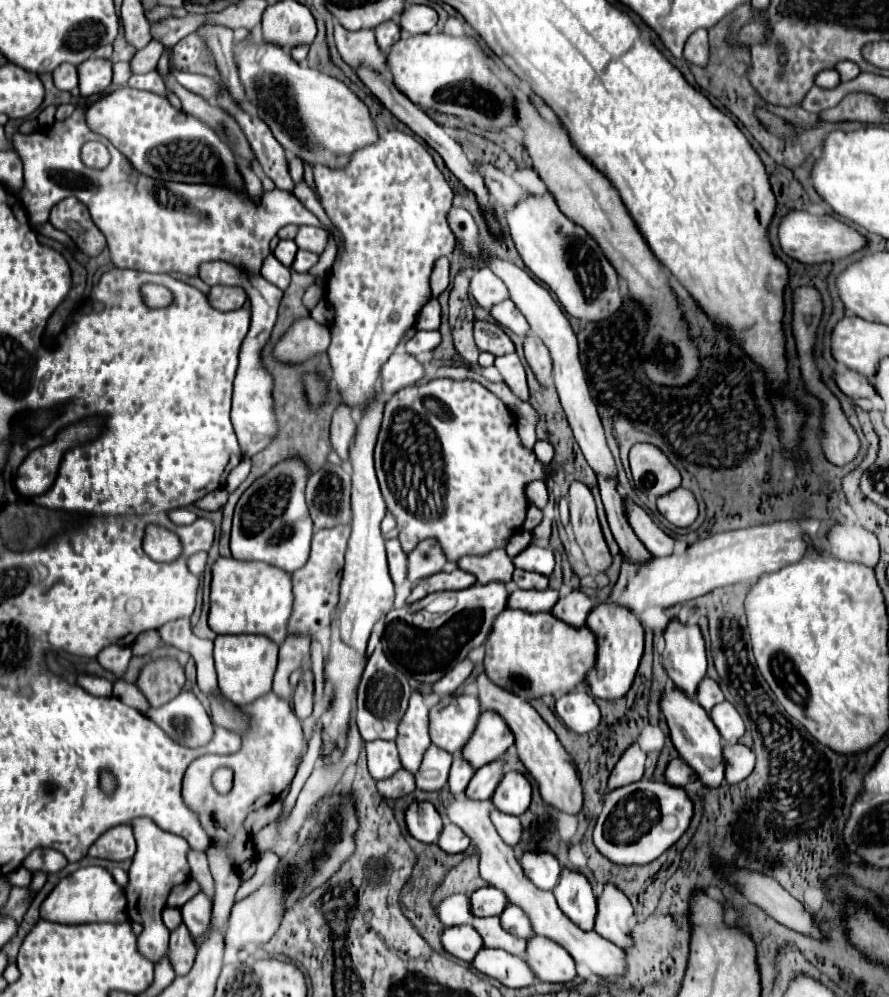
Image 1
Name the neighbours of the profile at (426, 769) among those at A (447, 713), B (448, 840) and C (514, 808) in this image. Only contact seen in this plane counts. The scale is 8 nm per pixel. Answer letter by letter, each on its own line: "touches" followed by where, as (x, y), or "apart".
A: touches (441, 748)
B: apart
C: apart

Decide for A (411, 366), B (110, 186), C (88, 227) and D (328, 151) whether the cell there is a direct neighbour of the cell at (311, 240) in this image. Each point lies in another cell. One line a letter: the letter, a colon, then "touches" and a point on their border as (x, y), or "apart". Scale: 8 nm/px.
A: apart
B: touches (311, 225)
C: apart
D: apart

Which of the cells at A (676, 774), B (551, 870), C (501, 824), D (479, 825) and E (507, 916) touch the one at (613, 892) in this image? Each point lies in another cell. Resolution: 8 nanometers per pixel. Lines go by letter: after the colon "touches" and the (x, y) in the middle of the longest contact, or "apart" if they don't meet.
A: apart
B: apart
C: apart
D: touches (607, 939)
E: apart

